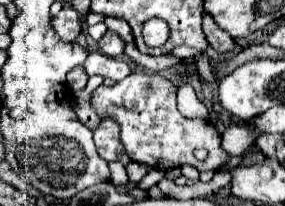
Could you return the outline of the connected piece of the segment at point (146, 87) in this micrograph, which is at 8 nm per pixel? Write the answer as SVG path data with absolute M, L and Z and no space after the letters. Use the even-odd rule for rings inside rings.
M132 72L110 88L102 84L92 92L90 104L100 120L112 118L120 124L124 150L134 162L146 166L154 164L152 168L164 172L182 164L190 164L198 170L218 170L228 160L220 148L220 134L210 126L210 122L184 118L176 108L176 86L160 74ZM196 148L208 150L204 162L194 156Z

